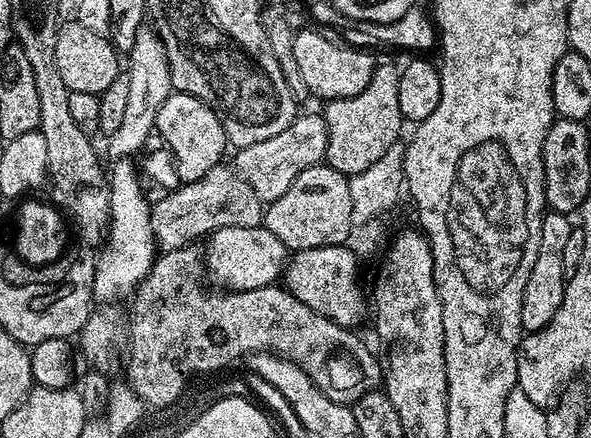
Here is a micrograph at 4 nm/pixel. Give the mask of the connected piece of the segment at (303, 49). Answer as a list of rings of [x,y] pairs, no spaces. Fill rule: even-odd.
[[[315,27],[297,31],[292,38],[294,46],[294,62],[298,62],[299,73],[306,82],[309,93],[313,97],[321,96],[321,101],[341,100],[354,94],[362,94],[366,90],[366,82],[370,82],[370,74],[374,74],[378,60],[360,48],[351,48],[348,44],[339,44],[331,40],[323,31]]]

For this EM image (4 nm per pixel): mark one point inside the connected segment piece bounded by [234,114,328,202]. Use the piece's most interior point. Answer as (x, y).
(270, 166)

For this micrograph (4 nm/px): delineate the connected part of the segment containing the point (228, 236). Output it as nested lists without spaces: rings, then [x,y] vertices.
[[[226,226],[218,228],[207,237],[206,272],[217,280],[217,285],[228,290],[258,290],[275,285],[284,275],[284,269],[290,259],[290,249],[270,230],[263,226]]]

